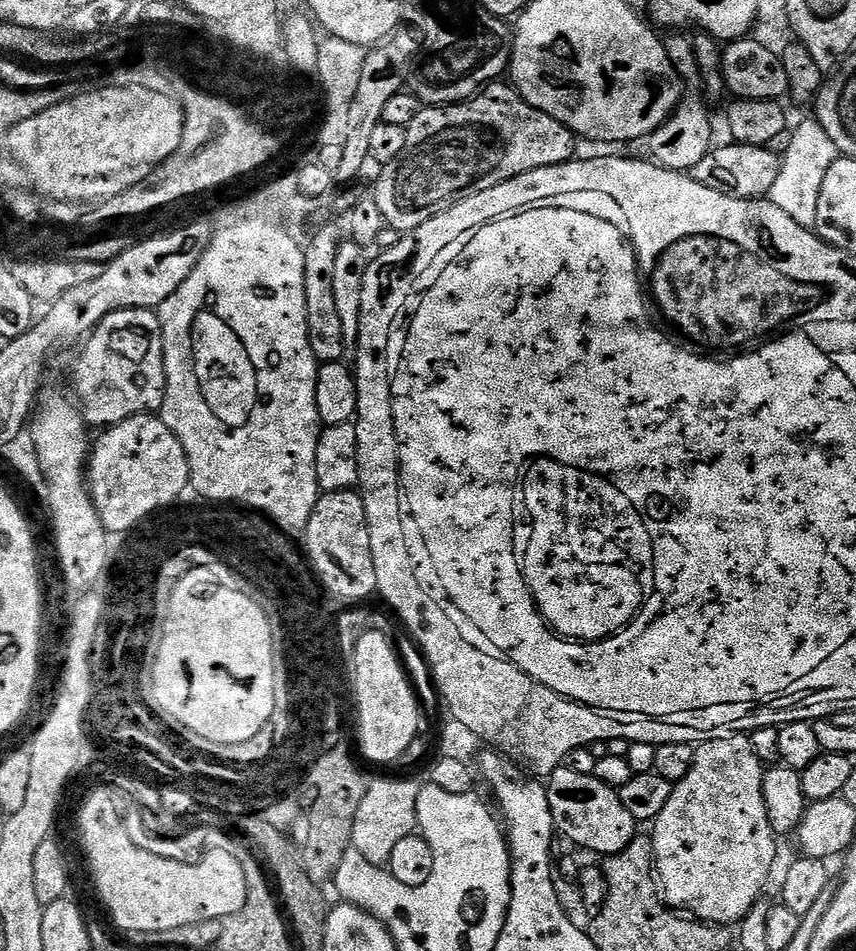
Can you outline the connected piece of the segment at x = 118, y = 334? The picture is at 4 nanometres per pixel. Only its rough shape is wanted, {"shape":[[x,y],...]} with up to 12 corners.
{"shape":[[155,311],[111,312],[82,347],[72,388],[103,430],[159,413]]}

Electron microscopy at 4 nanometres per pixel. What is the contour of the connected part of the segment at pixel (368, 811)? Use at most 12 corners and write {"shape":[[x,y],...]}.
{"shape":[[373,779],[352,847],[387,865],[417,831],[421,781]]}

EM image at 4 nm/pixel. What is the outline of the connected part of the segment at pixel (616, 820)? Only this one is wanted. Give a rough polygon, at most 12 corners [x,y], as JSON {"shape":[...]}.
{"shape":[[561,766],[546,787],[555,831],[597,857],[638,822],[619,791]]}

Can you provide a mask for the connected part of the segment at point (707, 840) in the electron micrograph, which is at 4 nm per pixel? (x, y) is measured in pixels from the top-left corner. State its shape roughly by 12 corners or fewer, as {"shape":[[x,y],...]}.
{"shape":[[747,735],[697,747],[650,829],[669,908],[736,926],[778,843]]}

